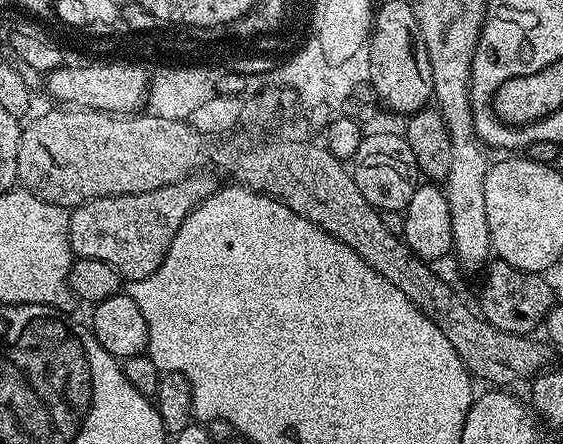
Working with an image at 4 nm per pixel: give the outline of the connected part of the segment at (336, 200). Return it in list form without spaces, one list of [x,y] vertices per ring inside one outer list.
[[[72,105],[54,106],[54,111],[45,111],[30,127],[26,126],[21,133],[19,153],[17,154],[17,177],[20,186],[30,191],[48,203],[54,203],[66,209],[80,207],[81,204],[92,199],[102,199],[112,195],[134,195],[135,193],[151,193],[151,189],[163,189],[163,185],[171,185],[180,179],[202,170],[205,159],[214,163],[221,171],[230,171],[236,182],[243,187],[250,187],[253,191],[272,195],[281,203],[292,207],[295,213],[311,221],[319,229],[323,229],[331,237],[343,241],[375,273],[387,277],[403,297],[407,297],[420,309],[430,321],[451,341],[451,349],[459,353],[463,365],[469,370],[474,380],[481,379],[485,385],[509,385],[517,383],[520,379],[528,380],[546,366],[545,351],[533,340],[533,337],[512,335],[503,329],[495,329],[476,310],[473,311],[453,292],[449,283],[444,283],[430,264],[420,259],[409,248],[404,238],[390,233],[381,220],[381,212],[372,207],[359,193],[359,185],[355,185],[351,172],[347,169],[338,169],[337,162],[326,155],[326,151],[307,147],[305,144],[296,144],[292,139],[270,138],[270,143],[253,143],[250,147],[236,147],[233,143],[212,143],[205,139],[201,131],[192,127],[192,122],[184,119],[167,120],[166,117],[151,116],[148,113],[134,113],[120,115],[114,111],[96,111],[91,107],[74,107]]]

